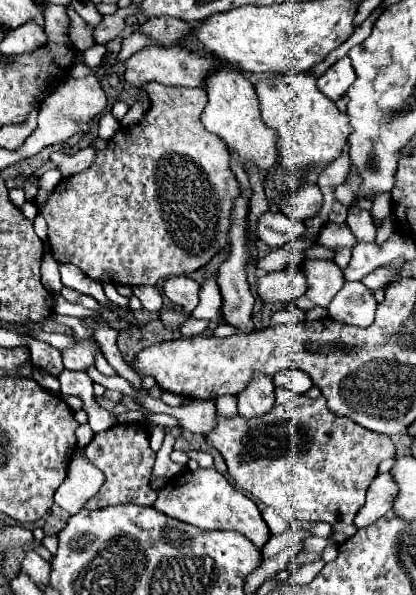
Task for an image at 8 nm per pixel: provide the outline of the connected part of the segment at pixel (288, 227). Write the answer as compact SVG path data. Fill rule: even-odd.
M270 211L260 217L256 235L258 239L266 241L266 245L270 245L272 249L284 247L286 243L292 243L300 237L310 237L310 233L302 223L292 221L284 213L270 213Z

